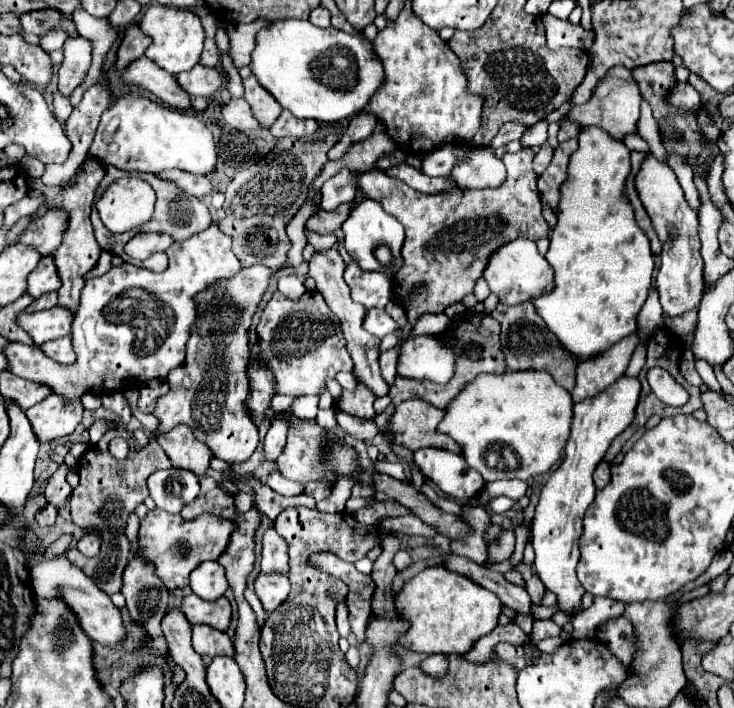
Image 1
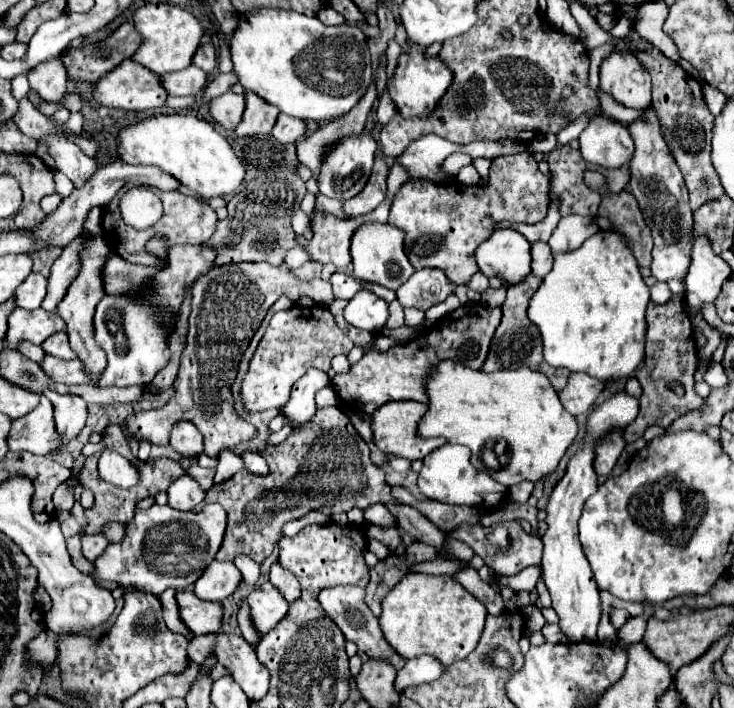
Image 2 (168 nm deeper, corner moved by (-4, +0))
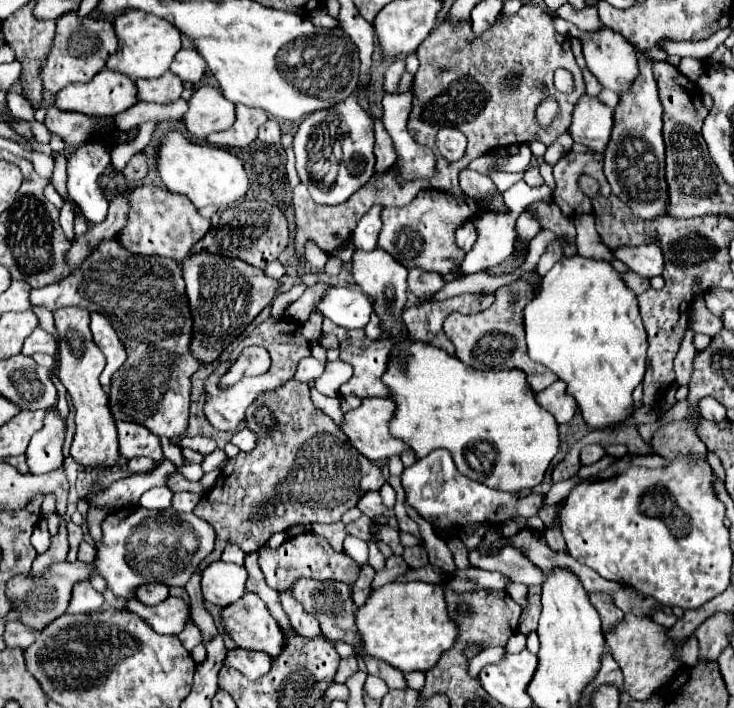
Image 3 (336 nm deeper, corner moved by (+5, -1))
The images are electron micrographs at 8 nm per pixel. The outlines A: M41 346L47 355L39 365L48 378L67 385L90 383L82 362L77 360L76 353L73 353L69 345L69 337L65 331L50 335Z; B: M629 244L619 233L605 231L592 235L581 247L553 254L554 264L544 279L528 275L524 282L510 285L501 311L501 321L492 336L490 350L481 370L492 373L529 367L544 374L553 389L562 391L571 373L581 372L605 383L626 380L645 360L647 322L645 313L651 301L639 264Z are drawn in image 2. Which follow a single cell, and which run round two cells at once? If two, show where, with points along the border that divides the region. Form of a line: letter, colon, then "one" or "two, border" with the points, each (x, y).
A: two, border (47, 354), (63, 359), (76, 360)
B: two, border (543, 279), (530, 296), (527, 317), (540, 335), (543, 358), (550, 365), (571, 372)

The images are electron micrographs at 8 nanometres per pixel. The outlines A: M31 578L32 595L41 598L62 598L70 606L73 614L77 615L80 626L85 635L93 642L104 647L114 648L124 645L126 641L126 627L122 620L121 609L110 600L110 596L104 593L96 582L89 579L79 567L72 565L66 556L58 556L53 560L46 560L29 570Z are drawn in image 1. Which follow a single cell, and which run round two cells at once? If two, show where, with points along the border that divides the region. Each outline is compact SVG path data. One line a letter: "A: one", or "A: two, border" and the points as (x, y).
A: one

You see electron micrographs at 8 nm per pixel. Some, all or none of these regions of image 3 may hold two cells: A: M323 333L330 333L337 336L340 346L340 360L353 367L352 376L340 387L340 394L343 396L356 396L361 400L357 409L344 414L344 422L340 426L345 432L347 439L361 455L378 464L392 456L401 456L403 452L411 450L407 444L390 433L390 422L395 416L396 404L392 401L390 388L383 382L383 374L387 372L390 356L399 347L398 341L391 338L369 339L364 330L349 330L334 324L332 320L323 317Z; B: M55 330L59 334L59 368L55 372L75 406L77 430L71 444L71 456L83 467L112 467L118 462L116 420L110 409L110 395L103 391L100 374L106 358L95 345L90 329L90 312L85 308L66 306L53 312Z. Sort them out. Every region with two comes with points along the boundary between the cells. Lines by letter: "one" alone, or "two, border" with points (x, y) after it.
A: two, border (361, 398), (376, 396), (391, 399)
B: one

